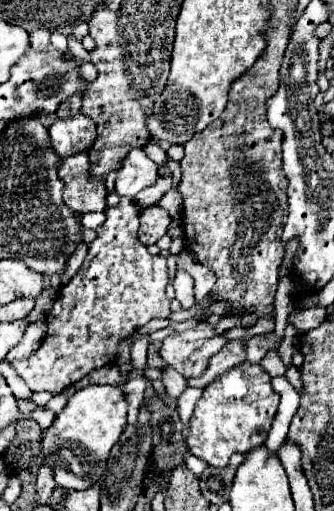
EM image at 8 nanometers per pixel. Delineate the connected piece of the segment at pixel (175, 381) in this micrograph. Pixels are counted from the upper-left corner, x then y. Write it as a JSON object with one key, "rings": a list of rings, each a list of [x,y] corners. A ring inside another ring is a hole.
{"rings":[[[164,366],[164,368],[160,368],[160,370],[164,372],[162,384],[164,384],[166,392],[168,392],[174,400],[178,400],[180,394],[184,392],[184,388],[186,388],[186,378],[182,378],[182,374],[178,374],[172,366]]]}

